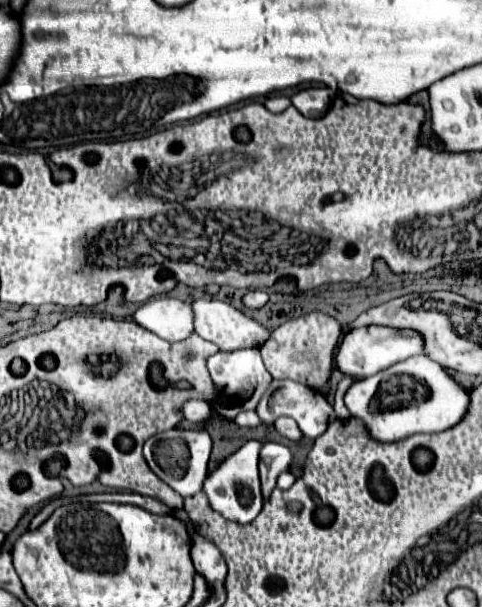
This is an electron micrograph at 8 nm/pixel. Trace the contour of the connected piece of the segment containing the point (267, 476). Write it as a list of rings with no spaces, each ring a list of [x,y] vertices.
[[[263,442],[261,454],[259,454],[259,474],[261,474],[261,490],[265,500],[275,488],[277,476],[281,472],[287,472],[291,462],[293,462],[293,454],[287,446],[277,442]]]

